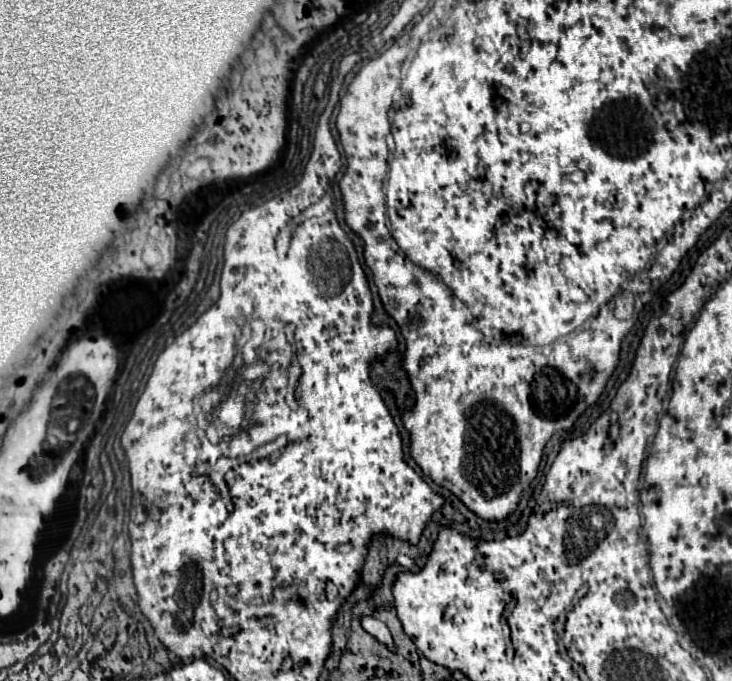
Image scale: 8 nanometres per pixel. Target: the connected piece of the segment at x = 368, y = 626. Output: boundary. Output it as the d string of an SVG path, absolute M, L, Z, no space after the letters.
M364 617L362 619L362 625L364 625L364 629L368 631L368 633L372 633L380 643L384 643L390 651L396 651L396 645L394 645L394 641L392 641L392 635L390 635L390 631L388 631L388 627L380 621L380 619L376 619L376 617Z

